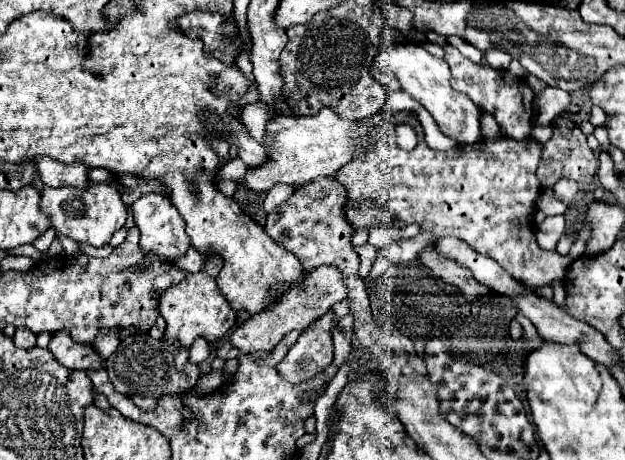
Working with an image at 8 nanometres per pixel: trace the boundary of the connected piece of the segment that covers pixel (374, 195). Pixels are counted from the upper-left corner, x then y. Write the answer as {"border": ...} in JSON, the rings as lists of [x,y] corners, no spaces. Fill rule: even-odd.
{"border":[[[414,121],[414,129],[418,135],[418,145],[412,151],[400,151],[396,143],[392,143],[386,135],[378,135],[378,143],[374,151],[366,151],[362,159],[352,159],[344,165],[336,179],[346,187],[350,199],[374,199],[380,207],[392,211],[396,223],[388,223],[392,227],[418,223],[422,229],[434,233],[434,241],[440,237],[458,237],[466,241],[476,253],[492,257],[498,261],[516,281],[520,281],[526,289],[548,285],[554,279],[564,279],[566,269],[574,261],[570,255],[560,255],[558,251],[542,251],[536,245],[532,219],[536,213],[536,199],[540,195],[540,183],[536,179],[536,167],[540,159],[540,143],[534,139],[516,141],[504,136],[496,141],[478,141],[474,145],[458,145],[450,151],[434,151],[424,143],[422,129]]]}

